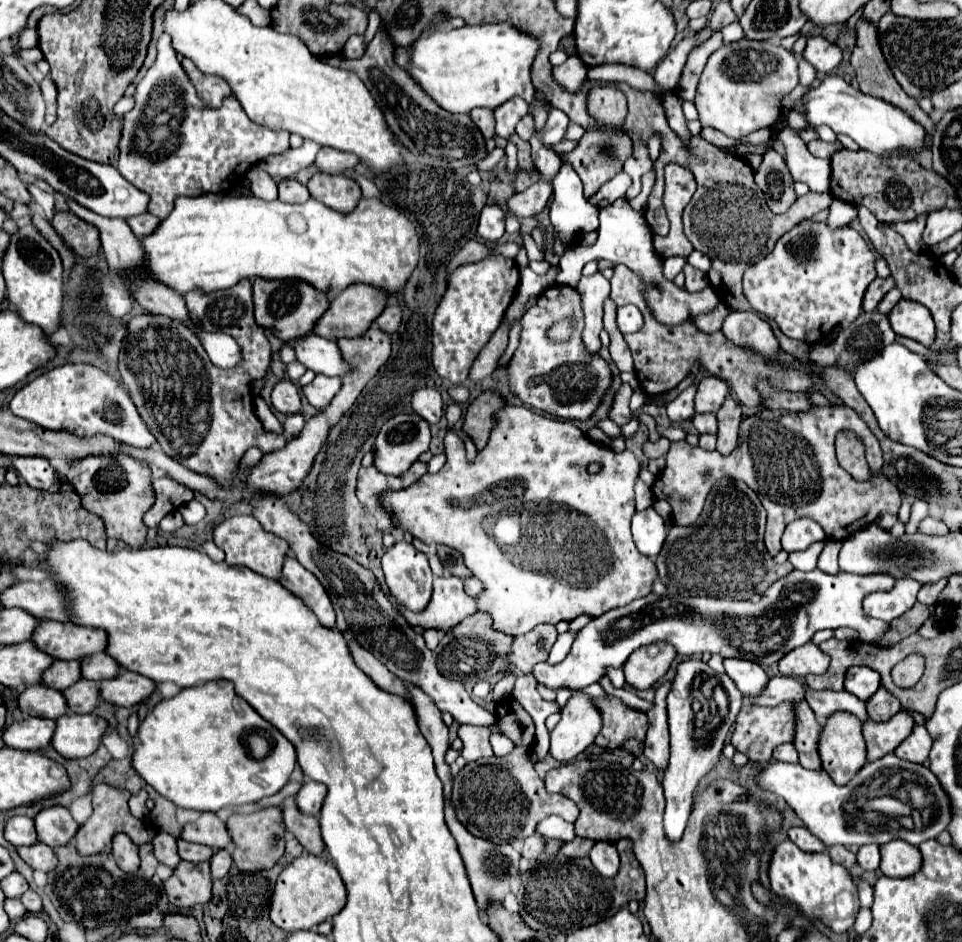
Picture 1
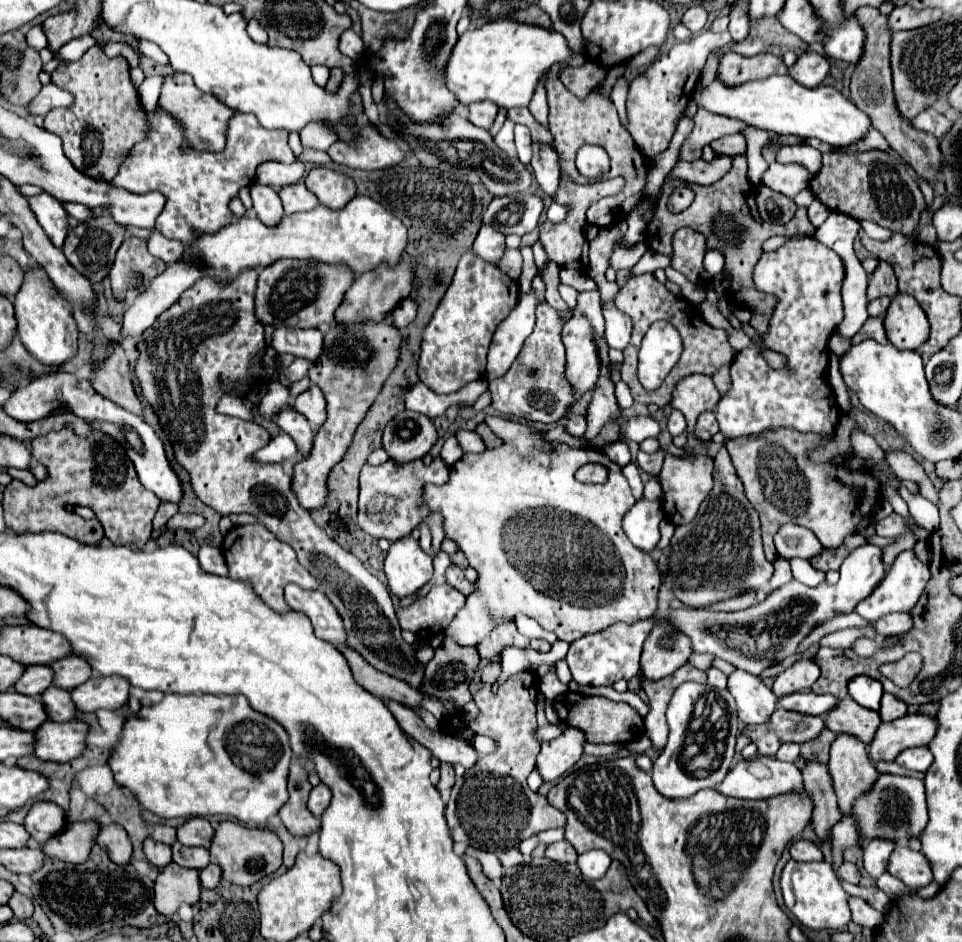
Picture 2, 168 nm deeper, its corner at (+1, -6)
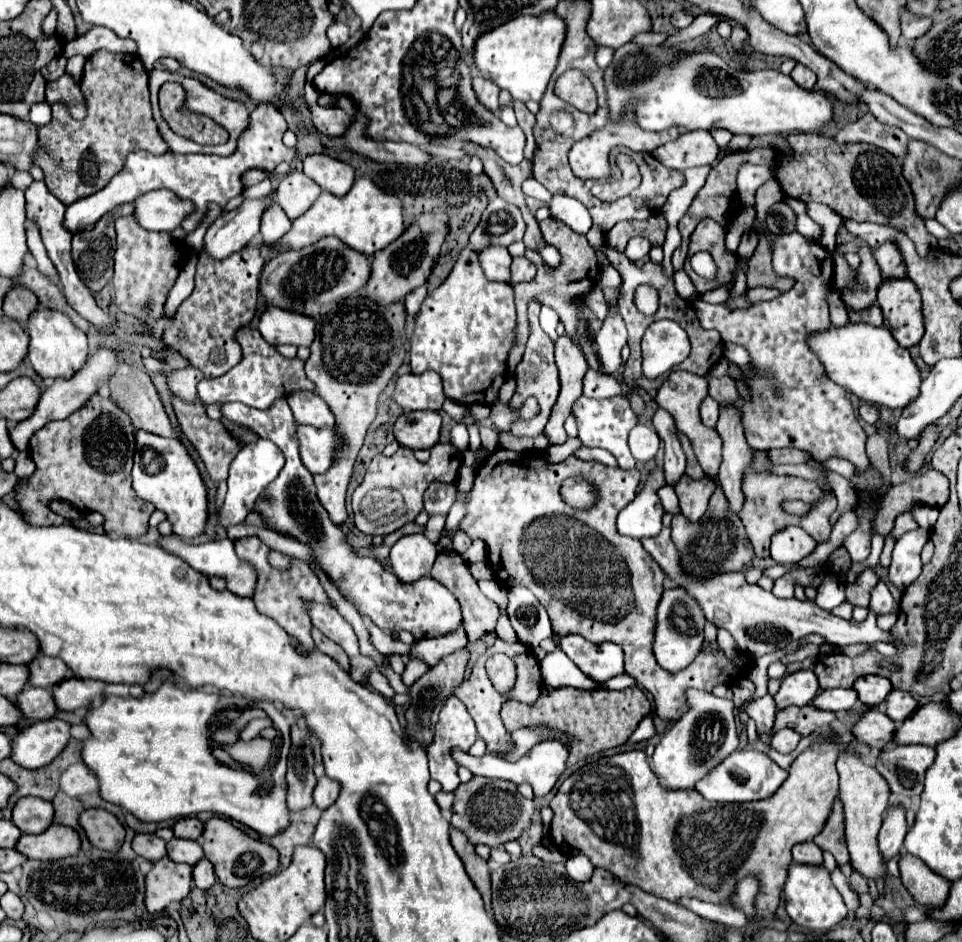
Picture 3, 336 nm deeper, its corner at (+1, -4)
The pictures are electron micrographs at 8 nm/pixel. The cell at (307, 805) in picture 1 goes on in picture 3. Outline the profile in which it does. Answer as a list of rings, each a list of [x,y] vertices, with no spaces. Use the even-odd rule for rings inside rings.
[[[322,777],[322,779],[318,779],[318,785],[314,789],[314,805],[324,811],[326,807],[330,807],[336,801],[338,793],[340,793],[340,785],[328,777]]]

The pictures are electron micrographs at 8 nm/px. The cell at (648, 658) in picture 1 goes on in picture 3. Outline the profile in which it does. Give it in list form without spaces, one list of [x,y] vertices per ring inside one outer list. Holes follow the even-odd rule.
[[[666,589],[660,603],[658,603],[658,621],[656,621],[656,631],[654,631],[654,657],[658,665],[670,673],[682,671],[688,667],[694,657],[700,651],[702,639],[704,639],[704,613],[698,607],[698,603],[684,591],[684,589]],[[682,605],[686,609],[686,617],[678,615],[674,609]]]

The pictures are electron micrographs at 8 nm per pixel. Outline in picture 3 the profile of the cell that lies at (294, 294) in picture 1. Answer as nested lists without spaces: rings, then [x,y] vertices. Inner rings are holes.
[[[326,237],[300,251],[280,251],[270,259],[260,275],[260,293],[268,307],[296,311],[300,315],[318,317],[320,309],[328,303],[340,301],[362,289],[368,281],[368,257],[352,251],[340,239]]]

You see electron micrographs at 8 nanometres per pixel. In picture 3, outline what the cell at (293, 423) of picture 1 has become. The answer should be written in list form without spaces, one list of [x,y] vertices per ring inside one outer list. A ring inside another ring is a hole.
[[[260,439],[256,443],[250,443],[246,447],[240,449],[240,453],[234,457],[232,465],[230,465],[230,475],[228,475],[228,493],[226,493],[226,501],[224,507],[220,511],[220,525],[230,527],[230,525],[238,525],[246,519],[246,515],[252,511],[256,499],[260,497],[260,493],[264,491],[264,487],[268,487],[268,483],[272,483],[276,479],[276,475],[280,473],[280,469],[284,467],[284,455],[282,451],[266,439]]]

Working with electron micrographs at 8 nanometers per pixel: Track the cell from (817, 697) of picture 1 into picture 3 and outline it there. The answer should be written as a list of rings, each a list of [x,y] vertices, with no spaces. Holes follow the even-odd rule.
[[[868,709],[856,721],[852,735],[856,735],[860,743],[870,745],[872,749],[882,749],[892,741],[894,729],[896,729],[896,723],[888,715],[884,715],[880,709]]]

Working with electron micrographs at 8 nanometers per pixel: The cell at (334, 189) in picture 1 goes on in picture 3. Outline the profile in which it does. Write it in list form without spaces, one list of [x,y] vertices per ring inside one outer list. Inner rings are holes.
[[[308,155],[304,159],[304,175],[336,197],[344,197],[354,185],[354,169],[326,155]]]

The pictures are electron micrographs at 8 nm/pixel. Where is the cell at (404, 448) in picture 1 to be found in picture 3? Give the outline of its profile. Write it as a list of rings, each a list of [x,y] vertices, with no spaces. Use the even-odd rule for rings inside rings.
[[[408,411],[394,423],[394,437],[412,451],[432,449],[440,437],[440,415],[436,411]]]

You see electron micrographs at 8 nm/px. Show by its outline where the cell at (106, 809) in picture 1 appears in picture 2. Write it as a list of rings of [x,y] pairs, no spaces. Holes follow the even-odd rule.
[[[94,821],[70,823],[64,827],[62,833],[50,837],[40,847],[46,857],[60,859],[66,863],[84,863],[90,855],[90,847],[94,843],[94,835],[98,833],[100,825]]]

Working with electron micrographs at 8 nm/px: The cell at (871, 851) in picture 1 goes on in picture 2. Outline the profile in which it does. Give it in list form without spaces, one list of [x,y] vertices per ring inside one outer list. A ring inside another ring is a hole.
[[[872,839],[864,847],[864,869],[870,877],[880,877],[890,861],[890,853],[894,851],[896,843],[890,839]]]

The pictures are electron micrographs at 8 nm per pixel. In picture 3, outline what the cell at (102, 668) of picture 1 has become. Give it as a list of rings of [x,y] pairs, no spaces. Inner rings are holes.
[[[40,655],[30,665],[30,685],[52,689],[56,683],[62,683],[66,677],[70,677],[68,665],[62,659]]]

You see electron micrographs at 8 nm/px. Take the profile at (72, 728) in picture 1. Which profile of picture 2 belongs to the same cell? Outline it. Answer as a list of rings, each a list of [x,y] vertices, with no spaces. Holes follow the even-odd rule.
[[[44,721],[34,731],[34,757],[40,761],[66,763],[84,751],[88,725],[82,721],[52,723]]]

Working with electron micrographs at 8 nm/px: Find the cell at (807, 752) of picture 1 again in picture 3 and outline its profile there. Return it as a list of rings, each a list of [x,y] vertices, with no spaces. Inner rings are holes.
[[[836,799],[832,807],[832,815],[828,815],[828,821],[824,829],[814,837],[814,843],[822,851],[830,851],[834,859],[842,865],[850,861],[848,849],[846,849],[846,839],[844,839],[844,817],[842,817],[842,803]]]

